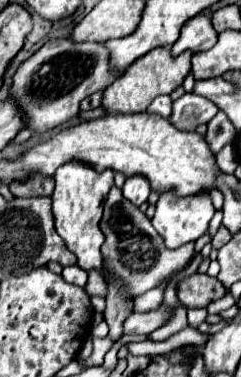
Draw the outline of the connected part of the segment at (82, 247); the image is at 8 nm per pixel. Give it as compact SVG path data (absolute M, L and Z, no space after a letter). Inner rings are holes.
M67 161L55 171L55 191L53 191L53 215L55 215L55 229L63 237L65 245L77 255L79 267L99 269L103 273L103 257L99 247L103 245L103 233L99 229L99 221L103 215L103 203L113 187L113 171L97 171L83 161Z

